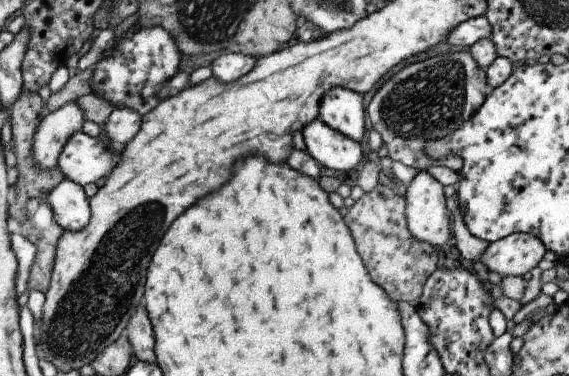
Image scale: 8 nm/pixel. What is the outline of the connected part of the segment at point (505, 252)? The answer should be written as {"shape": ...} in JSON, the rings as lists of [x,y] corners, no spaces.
{"shape":[[[515,232],[503,239],[491,242],[484,254],[476,261],[483,262],[489,272],[496,271],[502,277],[522,276],[539,265],[546,251],[545,244],[539,239],[539,236],[527,232]]]}

